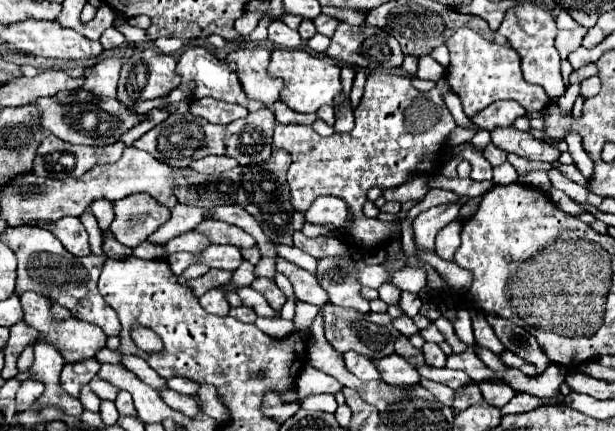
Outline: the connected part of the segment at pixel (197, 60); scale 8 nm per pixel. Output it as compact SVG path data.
M193 46L193 48L185 50L185 52L179 56L179 62L177 62L177 74L181 76L181 84L179 84L175 90L171 90L167 96L157 98L157 100L137 102L131 110L137 112L137 114L147 114L151 108L165 108L165 106L169 106L171 102L179 102L179 100L191 102L191 100L205 98L205 96L211 96L211 98L217 98L217 100L225 100L225 102L241 104L241 106L245 106L249 112L263 108L261 102L249 100L249 98L245 96L245 92L241 90L241 84L237 82L237 74L235 74L225 62L217 60L205 46Z

